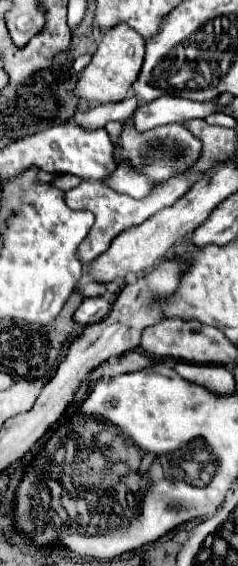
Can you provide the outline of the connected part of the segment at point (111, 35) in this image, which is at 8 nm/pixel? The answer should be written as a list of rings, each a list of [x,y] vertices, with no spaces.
[[[117,25],[105,31],[97,53],[93,55],[91,63],[81,71],[79,81],[75,85],[75,95],[89,105],[93,103],[117,103],[129,97],[131,83],[139,77],[141,65],[145,57],[145,39],[127,25]]]

